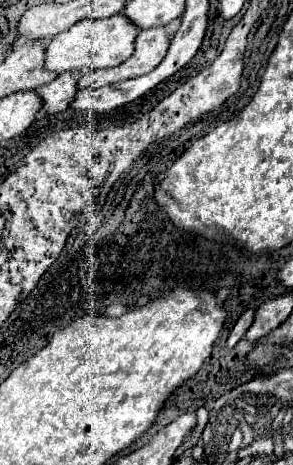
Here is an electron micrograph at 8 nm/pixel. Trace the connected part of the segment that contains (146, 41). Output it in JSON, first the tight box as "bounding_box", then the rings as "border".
{"bounding_box":[77,27,171,89],"border":[[[163,27],[139,31],[137,39],[135,39],[135,51],[127,61],[123,61],[117,67],[97,69],[97,71],[85,73],[79,79],[77,89],[87,89],[87,87],[97,89],[97,87],[105,87],[105,85],[115,85],[119,81],[141,77],[141,75],[153,71],[161,63],[161,59],[165,57],[167,47],[169,47],[169,39],[171,37],[165,33]]]}

